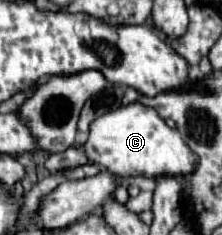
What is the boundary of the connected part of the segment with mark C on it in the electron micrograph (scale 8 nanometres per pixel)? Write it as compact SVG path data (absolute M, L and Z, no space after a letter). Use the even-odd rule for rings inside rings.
M140 102L128 104L128 106L120 106L118 110L114 110L114 114L102 114L100 118L96 118L90 124L90 136L86 142L86 154L88 160L106 168L108 172L120 176L120 178L136 178L136 176L144 176L144 178L160 178L160 176L186 176L192 174L198 168L198 156L188 148L188 144L182 140L178 128L168 128L168 124L158 116L158 112L154 108L142 106Z

